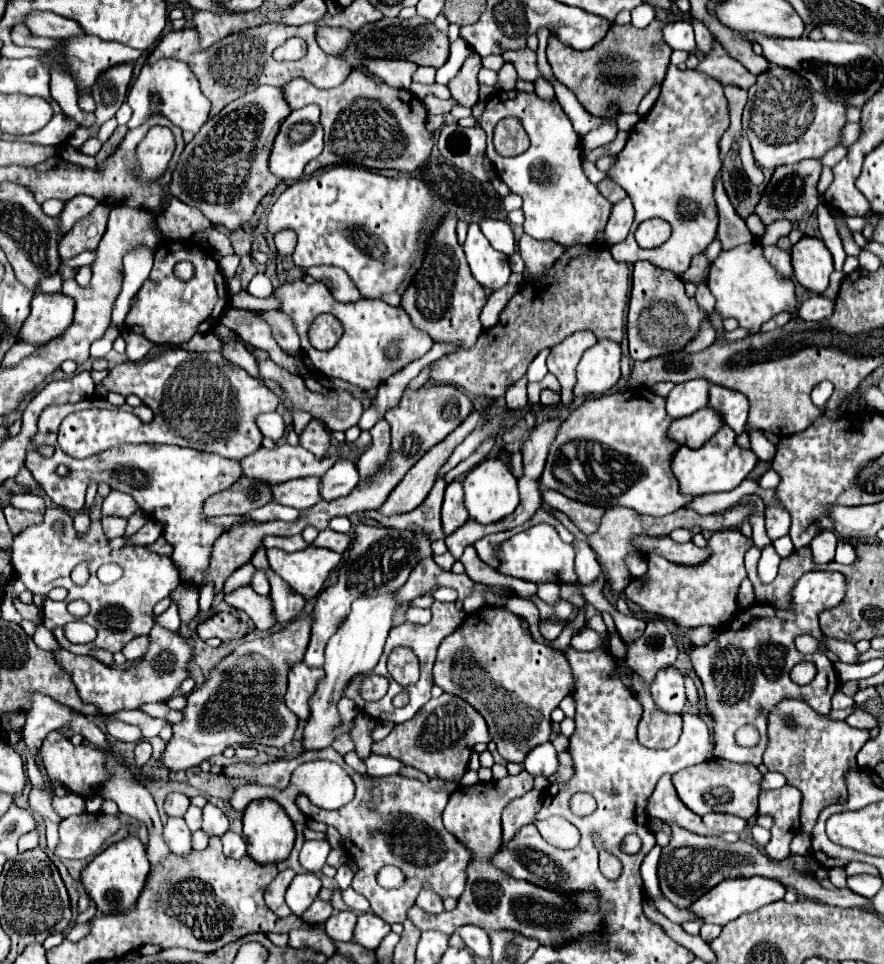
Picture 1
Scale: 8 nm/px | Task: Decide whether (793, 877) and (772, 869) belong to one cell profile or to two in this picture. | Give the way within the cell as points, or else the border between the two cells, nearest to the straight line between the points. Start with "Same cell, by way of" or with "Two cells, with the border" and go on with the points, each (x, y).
Same cell, by way of (785, 871)

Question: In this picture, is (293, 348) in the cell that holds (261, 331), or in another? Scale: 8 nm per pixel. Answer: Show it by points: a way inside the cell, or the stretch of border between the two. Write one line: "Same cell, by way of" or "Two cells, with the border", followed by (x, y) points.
Two cells, with the border (261, 312), (262, 317), (271, 325), (273, 338), (277, 341), (277, 344), (283, 349), (283, 352), (294, 356)

